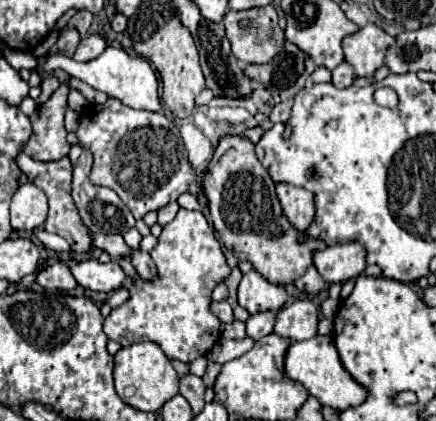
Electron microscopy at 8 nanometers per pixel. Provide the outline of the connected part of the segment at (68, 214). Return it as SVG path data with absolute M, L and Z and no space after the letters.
M20 151L18 157L16 157L16 165L28 177L28 181L32 181L36 187L40 187L46 193L46 197L48 197L50 211L48 211L48 219L44 223L44 229L48 233L56 233L56 235L64 237L78 255L88 253L90 247L92 247L90 245L90 237L88 237L88 227L82 223L82 219L80 219L80 215L76 211L76 205L74 205L74 201L70 197L70 183L72 183L72 165L70 165L70 159L64 157L60 161L42 163L42 161L34 161L24 151Z

